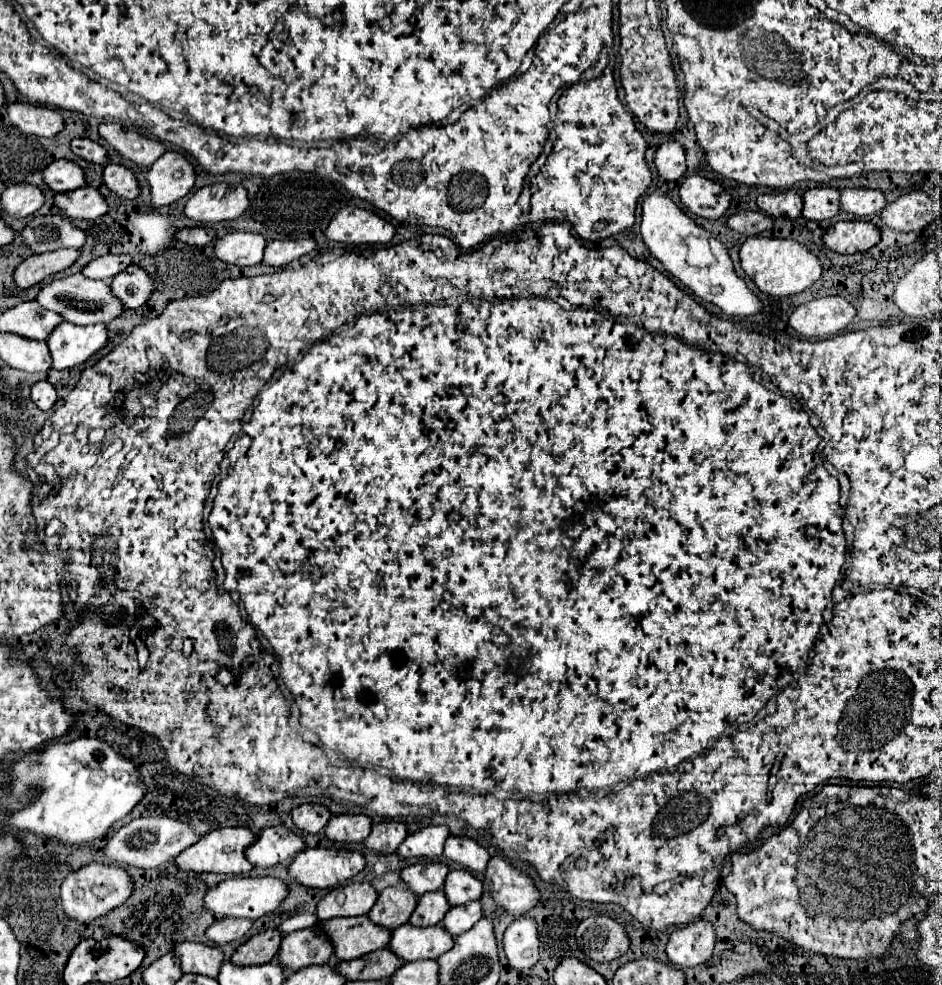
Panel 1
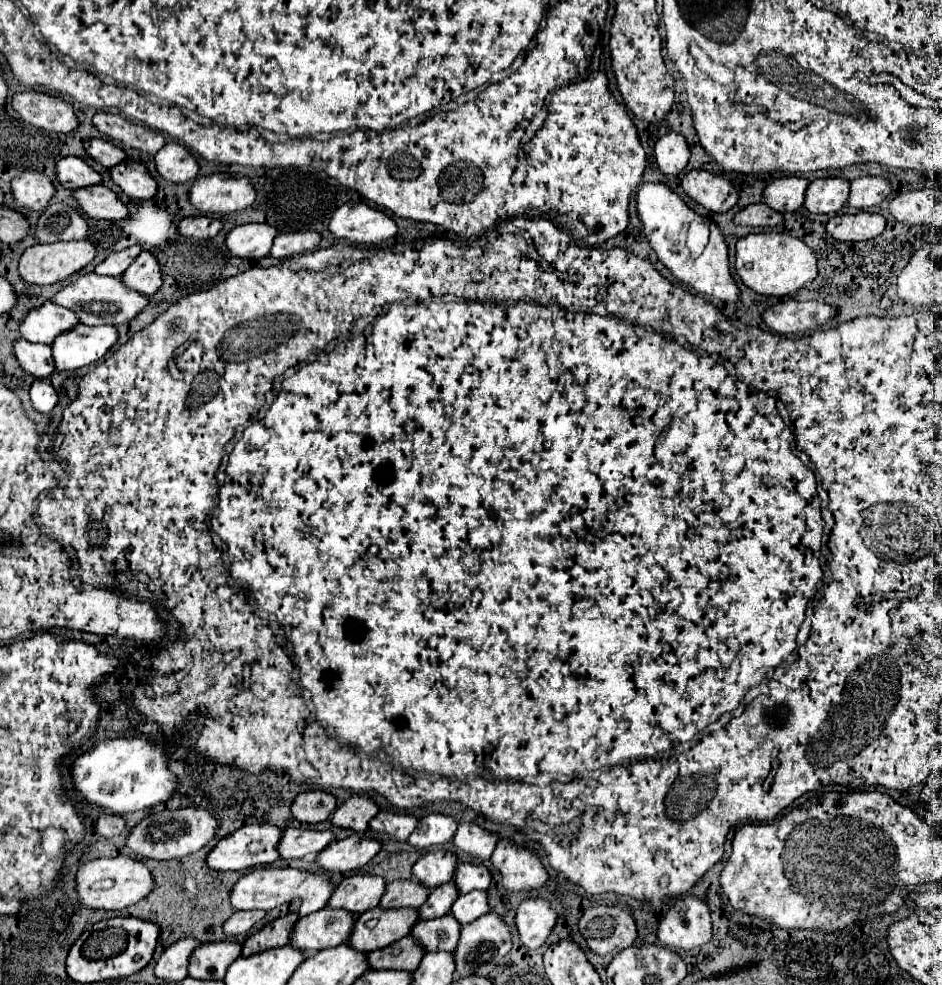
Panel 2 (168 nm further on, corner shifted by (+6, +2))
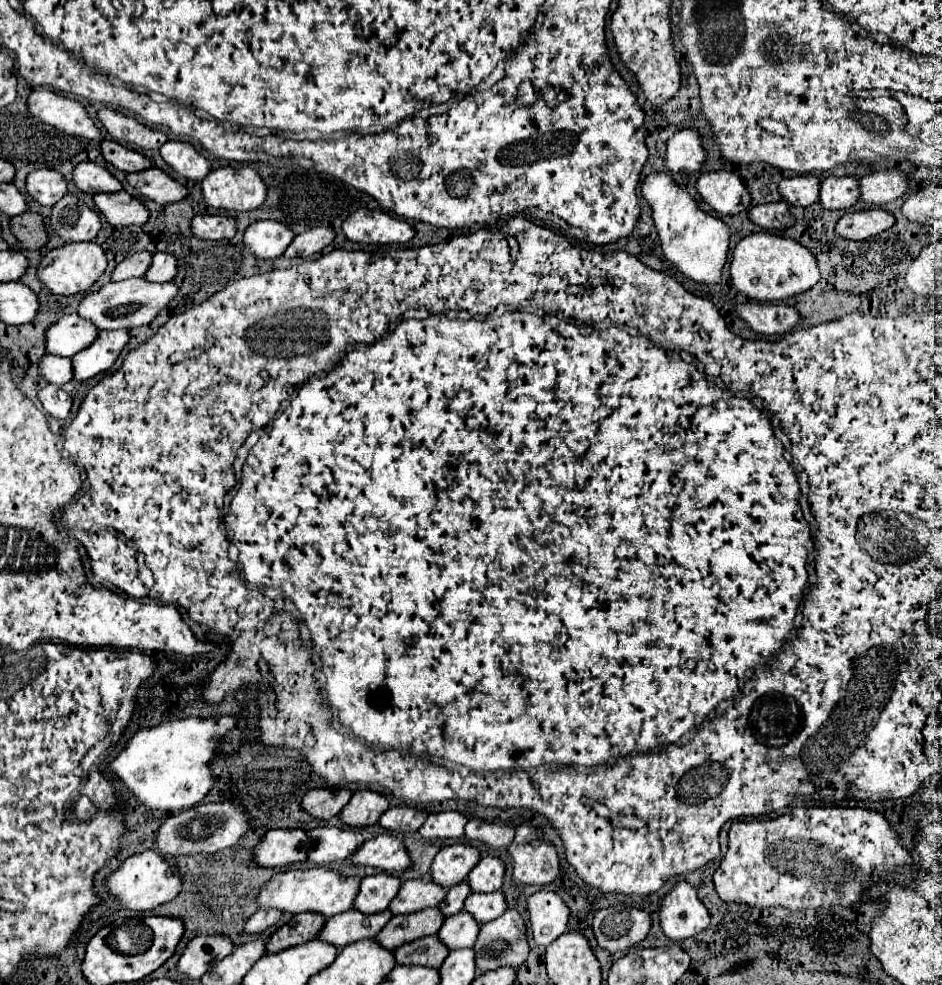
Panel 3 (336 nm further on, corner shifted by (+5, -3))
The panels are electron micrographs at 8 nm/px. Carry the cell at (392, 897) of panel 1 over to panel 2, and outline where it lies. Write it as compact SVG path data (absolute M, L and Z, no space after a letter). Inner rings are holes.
M395 880L387 884L379 908L419 908L429 896L429 890L417 880Z

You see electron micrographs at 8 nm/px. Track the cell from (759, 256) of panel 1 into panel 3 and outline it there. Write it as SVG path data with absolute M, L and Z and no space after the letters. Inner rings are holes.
M752 233L744 237L734 249L730 273L734 287L742 295L756 301L782 301L808 291L820 281L820 271L814 255L798 241L778 237L772 233ZM770 295L786 295L786 297L770 297Z

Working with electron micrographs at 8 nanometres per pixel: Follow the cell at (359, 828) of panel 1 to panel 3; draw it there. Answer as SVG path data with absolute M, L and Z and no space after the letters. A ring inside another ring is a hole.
M362 789L352 795L348 805L342 809L340 819L350 827L366 827L374 825L388 807L388 799L382 793Z

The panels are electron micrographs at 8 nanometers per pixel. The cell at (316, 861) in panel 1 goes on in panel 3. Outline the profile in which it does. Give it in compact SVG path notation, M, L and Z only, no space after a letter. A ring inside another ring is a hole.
M382 833L376 839L368 839L354 855L352 863L370 865L388 873L404 873L412 869L410 855L402 841L398 841L390 833Z

